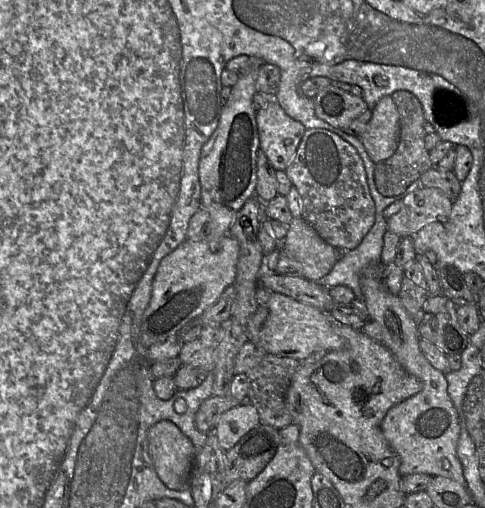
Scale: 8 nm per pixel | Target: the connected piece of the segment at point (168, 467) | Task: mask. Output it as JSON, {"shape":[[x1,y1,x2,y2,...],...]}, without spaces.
{"shape":[[169,420,151,426,147,440,148,451,160,480,170,489,186,488,198,451,191,440]]}

